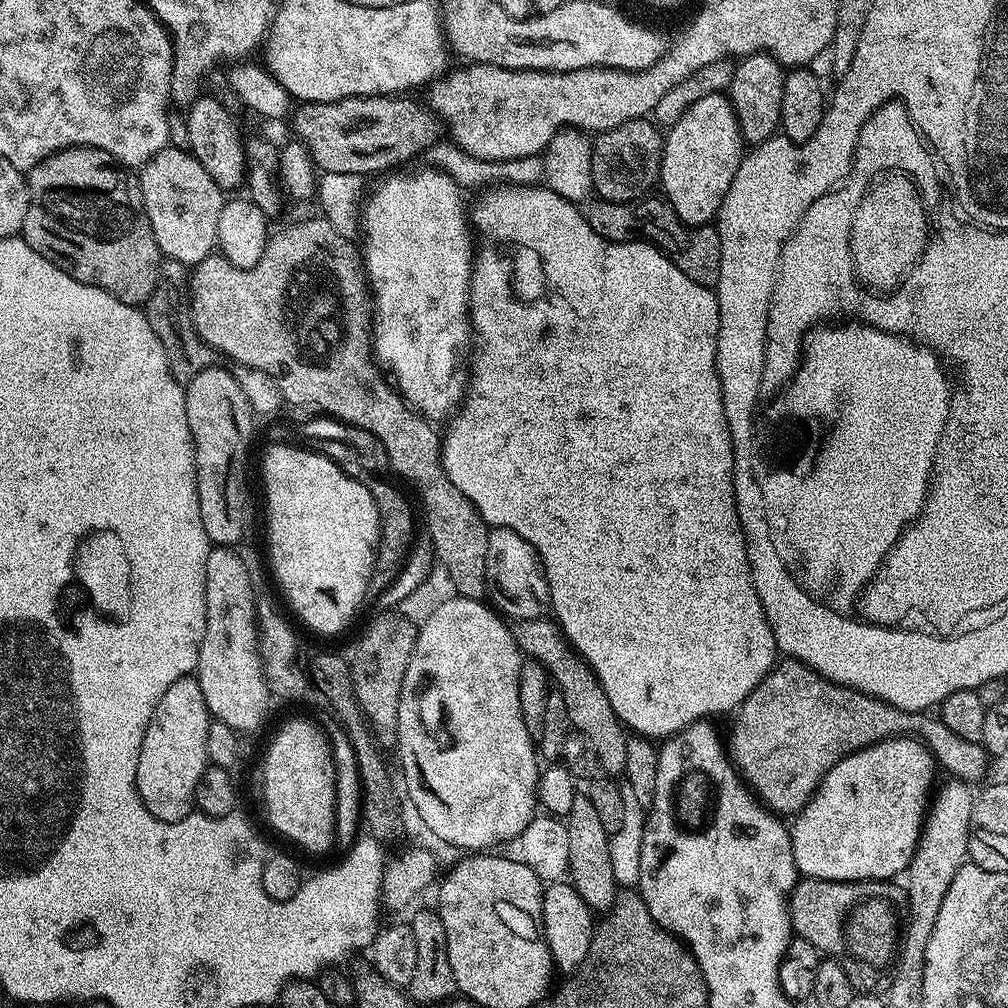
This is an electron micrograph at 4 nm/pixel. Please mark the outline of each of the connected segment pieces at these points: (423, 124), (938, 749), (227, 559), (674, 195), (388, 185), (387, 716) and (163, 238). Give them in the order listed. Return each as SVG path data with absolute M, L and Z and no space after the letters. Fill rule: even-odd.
M407 95L351 96L321 104L301 103L295 111L299 141L312 153L312 163L321 173L368 178L375 172L388 174L407 160L425 153L441 139L441 121L427 103L408 100Z
M791 658L781 659L772 665L766 678L762 678L760 685L736 709L734 719L732 733L726 736L726 751L733 768L769 812L784 818L795 817L808 805L822 778L826 778L826 774L835 764L842 762L842 758L869 748L880 740L898 736L919 740L931 752L933 761L939 767L941 764L949 772L949 777L961 782L982 779L990 763L983 743L958 738L958 734L954 734L954 730L950 730L950 726L946 726L935 715L927 711L907 712L895 708L876 696L868 696L857 688L847 688L845 684L836 684L833 680L819 676L810 666Z
M216 546L206 558L206 634L196 663L195 678L202 686L202 698L206 698L209 717L226 722L238 734L252 732L264 720L268 712L270 689L264 679L264 663L260 661L260 637L258 635L258 604L252 601L252 576L242 557L228 546Z
M709 94L702 98L678 118L674 127L667 129L664 136L664 153L660 163L659 187L664 187L663 199L678 214L684 224L704 226L715 221L722 202L726 198L726 190L730 190L730 182L734 182L734 174L738 174L738 166L742 159L742 137L736 115L732 109L732 101L724 94Z
M433 166L425 167L418 169L417 172L396 170L391 174L385 175L381 179L384 181L369 194L368 201L366 201L367 196L363 201L362 211L358 216L358 228L362 234L364 231L362 267L366 273L366 283L370 289L370 304L374 309L374 319L372 321L372 351L375 359L383 367L384 364L388 367L389 373L387 372L387 375L394 381L396 391L404 397L405 401L415 411L419 412L421 416L427 418L429 421L437 422L436 420L446 419L448 415L451 417L461 407L462 401L466 396L466 364L464 368L464 359L468 356L468 343L471 340L473 343L474 340L474 329L470 319L470 293L472 291L474 265L474 224L470 219L469 205L464 205L465 193L456 184L454 178L447 172L440 171L439 168Z
M384 610L364 628L356 653L350 656L354 694L368 727L379 747L395 749L398 738L398 702L402 698L402 682L410 666L412 651L416 645L417 625L411 624L396 610Z
M169 146L144 163L138 172L138 183L146 214L150 218L150 226L154 230L154 238L167 259L176 260L185 266L194 266L213 255L217 247L218 214L222 214L226 192L214 182L214 178L210 178L210 174L206 174L202 162L198 162L191 152L183 148Z

